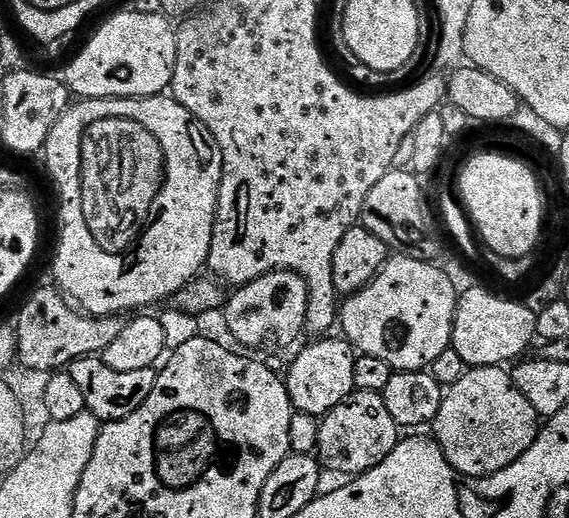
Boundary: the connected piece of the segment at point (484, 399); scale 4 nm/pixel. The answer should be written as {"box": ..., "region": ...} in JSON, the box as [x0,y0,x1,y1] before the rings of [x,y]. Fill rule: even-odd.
{"box":[432,366,540,478],"region":[[[480,366],[467,369],[466,375],[443,393],[432,437],[459,474],[489,478],[520,460],[538,439],[539,429],[540,415],[516,389],[513,377],[503,367]]]}

